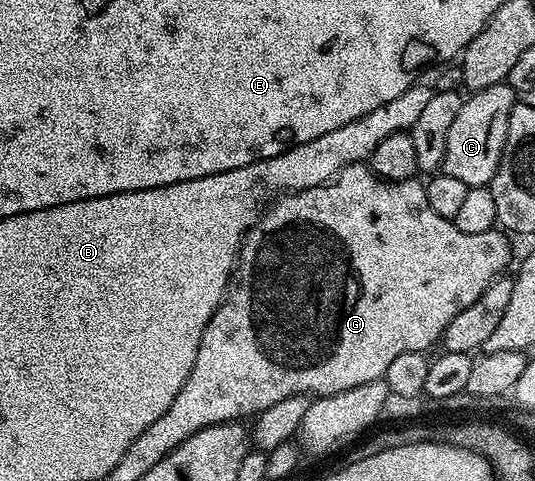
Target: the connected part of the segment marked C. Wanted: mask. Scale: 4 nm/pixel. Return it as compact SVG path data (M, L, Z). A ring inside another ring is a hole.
M508 81L491 84L491 88L472 91L462 101L459 113L447 132L447 152L444 173L463 180L470 186L488 186L493 181L503 156L503 144L507 140L507 124L511 120L511 108L519 97L518 91L510 88Z

